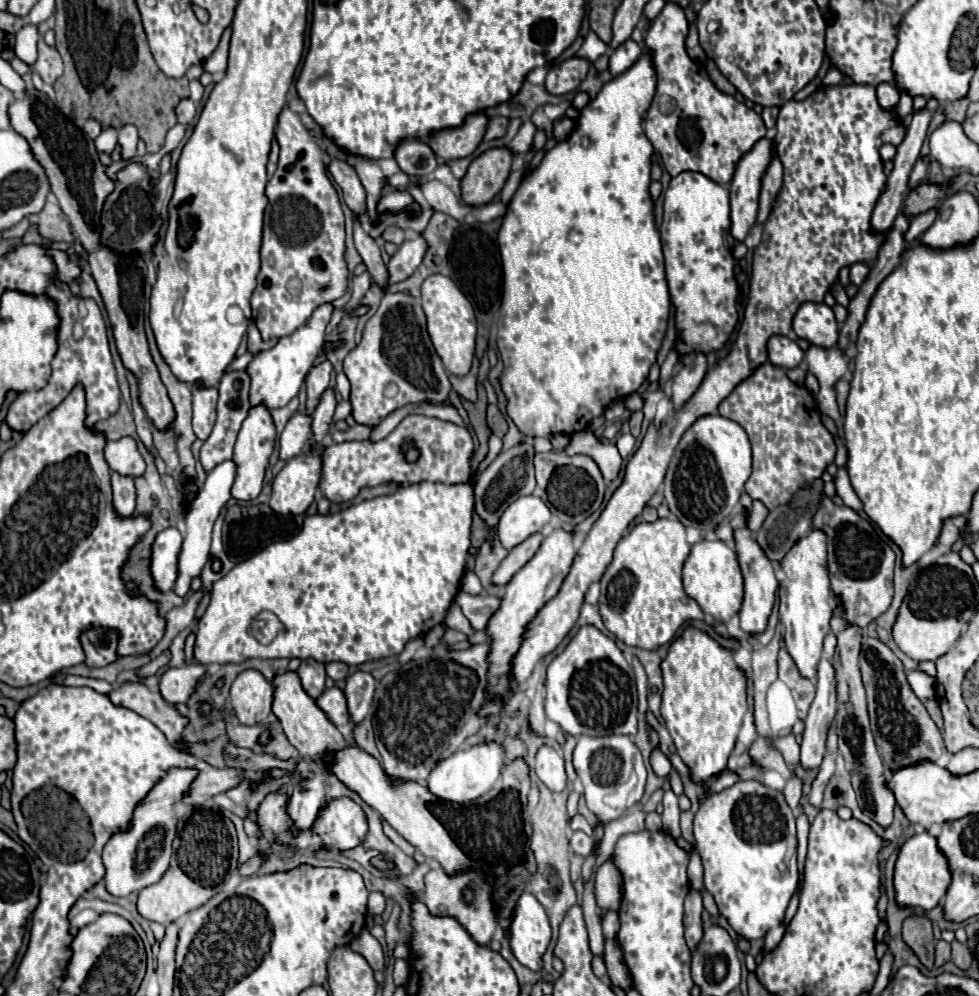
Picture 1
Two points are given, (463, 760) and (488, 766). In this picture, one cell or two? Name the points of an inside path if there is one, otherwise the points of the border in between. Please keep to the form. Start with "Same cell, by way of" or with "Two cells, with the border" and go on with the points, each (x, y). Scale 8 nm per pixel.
Same cell, by way of (476, 765)

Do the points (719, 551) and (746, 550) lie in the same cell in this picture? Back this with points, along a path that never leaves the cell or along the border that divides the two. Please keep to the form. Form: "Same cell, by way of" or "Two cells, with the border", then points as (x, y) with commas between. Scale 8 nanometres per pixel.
Two cells, with the border (734, 546), (738, 558), (738, 563), (743, 575), (743, 603), (739, 614)

